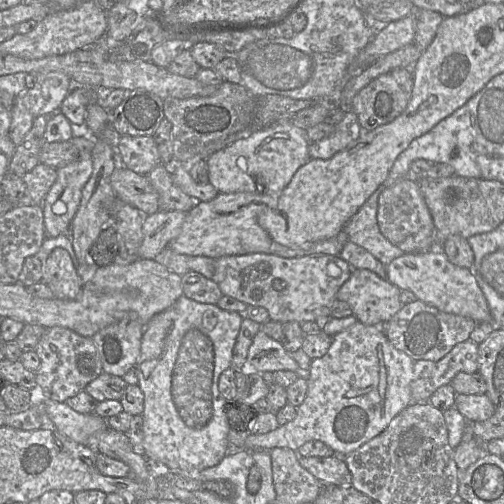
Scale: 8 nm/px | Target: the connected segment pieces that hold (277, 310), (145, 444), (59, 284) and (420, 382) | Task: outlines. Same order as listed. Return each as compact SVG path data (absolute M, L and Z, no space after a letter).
M254 253L225 256L214 260L212 277L224 296L250 306L260 306L269 313L271 321L316 322L321 331L330 320L330 309L336 294L350 278L351 266L339 256L317 255L285 259L279 256Z
M183 294L145 326L134 368L144 403L141 448L149 462L162 464L170 470L200 472L217 465L229 453L227 402L218 390L218 380L221 373L231 367L233 348L243 319L243 314L222 310L216 304L196 302Z
M60 247L53 249L45 259L42 281L51 289L55 298L63 300L78 297L84 282L69 252Z
M468 339L456 344L439 361L414 361L410 405L428 403L439 387L450 384L460 372L477 373L478 346L479 344Z

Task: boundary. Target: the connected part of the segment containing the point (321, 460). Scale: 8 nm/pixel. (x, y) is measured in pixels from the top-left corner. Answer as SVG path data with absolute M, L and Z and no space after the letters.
M297 452L300 465L325 486L351 487L352 475L342 456L303 457Z

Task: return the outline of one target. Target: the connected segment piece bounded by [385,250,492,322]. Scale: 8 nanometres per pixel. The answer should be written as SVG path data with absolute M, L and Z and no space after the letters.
M441 250L404 253L385 267L388 281L400 290L411 291L417 300L438 310L470 318L474 322L491 322L486 299L470 269L452 264Z

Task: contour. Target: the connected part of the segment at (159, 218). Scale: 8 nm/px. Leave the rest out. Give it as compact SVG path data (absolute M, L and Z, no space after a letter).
M158 211L146 216L143 221L143 241L139 248L139 259L151 260L160 254L181 231L186 213L180 211Z

